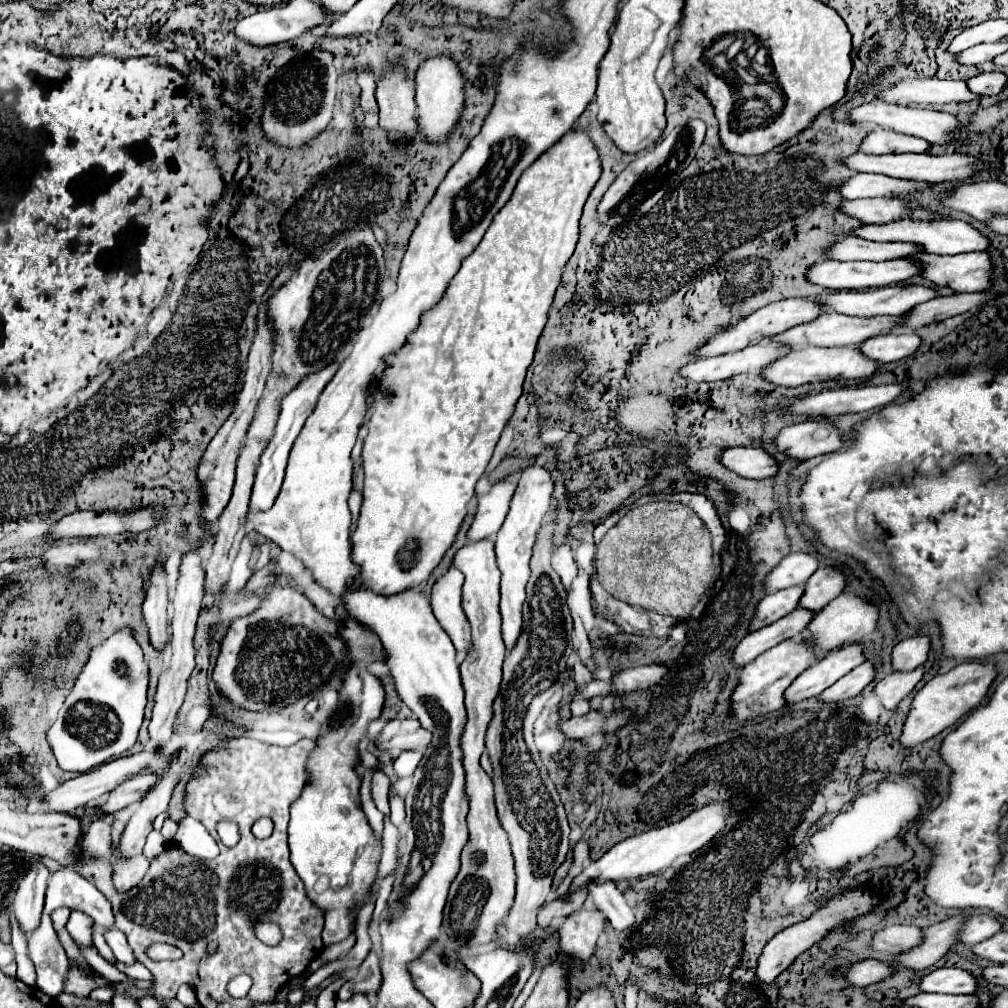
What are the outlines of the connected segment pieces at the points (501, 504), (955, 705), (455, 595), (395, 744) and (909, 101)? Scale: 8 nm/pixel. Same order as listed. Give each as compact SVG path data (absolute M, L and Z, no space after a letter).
M512 475L504 477L502 481L494 483L492 489L484 495L476 495L478 509L474 515L474 521L466 533L468 541L478 541L484 537L494 537L508 513L510 499L516 491L516 483Z
M964 661L956 667L952 667L948 673L936 675L932 681L928 681L914 697L910 705L910 713L902 731L902 745L912 747L922 741L928 741L930 737L938 735L940 731L952 727L960 717L964 717L970 709L978 707L984 697L988 695L988 689L992 681L998 675L998 667L988 661Z
M456 567L446 569L432 585L430 603L440 627L446 629L456 651L468 655L472 649L472 635L468 617L462 609L462 583L464 575Z
M392 719L376 737L376 745L392 753L406 749L426 749L430 741L432 733L424 729L418 719Z
M908 79L884 93L880 99L896 105L946 105L946 103L972 103L980 95L972 93L966 81L940 81L940 79Z

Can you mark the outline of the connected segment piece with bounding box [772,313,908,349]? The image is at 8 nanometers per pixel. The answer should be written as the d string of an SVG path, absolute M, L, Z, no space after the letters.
M824 313L822 317L818 317L816 321L810 321L808 325L798 325L796 329L788 329L782 335L772 337L774 341L792 345L792 349L800 349L800 347L808 347L808 345L816 345L816 347L836 347L836 345L854 345L860 347L868 337L878 337L884 333L892 333L896 327L902 325L902 321L908 315L900 315L900 317L848 317L848 315L840 315L840 313Z

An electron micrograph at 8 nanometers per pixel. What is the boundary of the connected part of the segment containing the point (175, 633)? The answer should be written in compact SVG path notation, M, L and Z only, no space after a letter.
M198 551L186 553L180 559L180 567L178 567L178 581L176 581L176 589L172 595L172 641L170 641L170 649L172 649L172 657L170 657L170 665L168 669L162 671L160 681L158 681L158 689L156 689L156 697L154 697L154 711L152 711L152 721L148 725L148 733L150 733L150 741L154 743L156 751L160 753L160 749L166 747L166 743L172 737L174 731L174 719L178 715L178 709L184 703L184 695L186 695L186 681L190 677L190 673L194 671L196 663L194 663L194 627L196 627L196 619L198 613L202 609L202 599L204 599L204 571L202 571L202 559L198 555Z

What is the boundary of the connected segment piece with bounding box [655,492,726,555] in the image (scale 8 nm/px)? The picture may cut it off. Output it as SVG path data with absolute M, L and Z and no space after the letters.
M681 492L675 494L656 494L655 499L684 503L688 507L692 507L700 515L700 519L706 523L710 533L712 533L712 543L716 545L716 555L722 555L722 547L726 543L726 533L724 533L724 527L720 523L718 511L716 511L714 503L708 497L698 495L698 493Z

